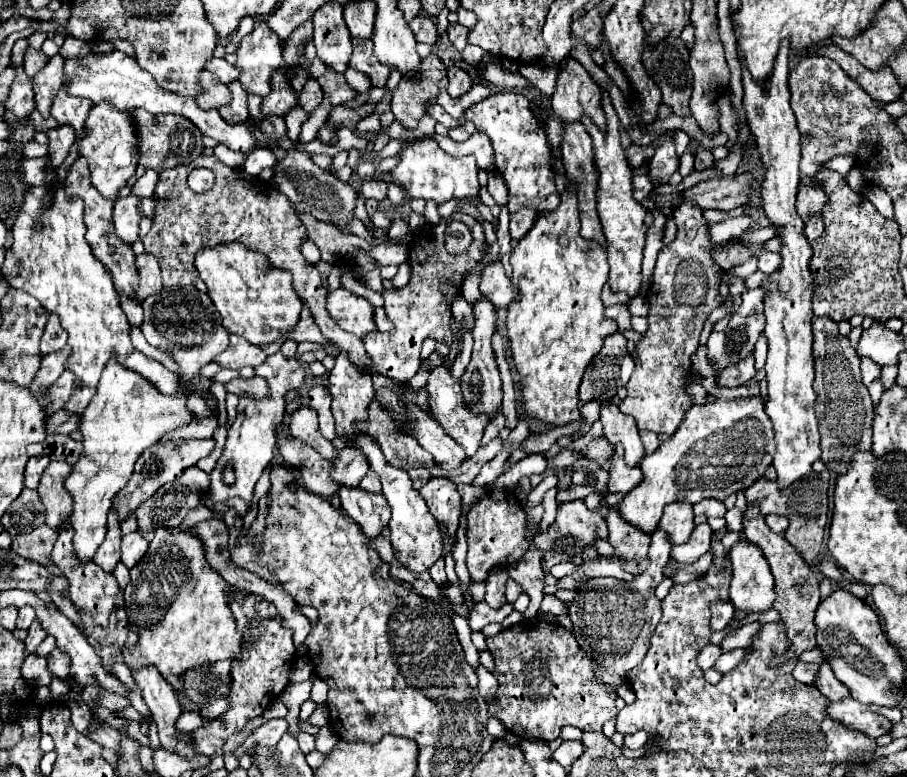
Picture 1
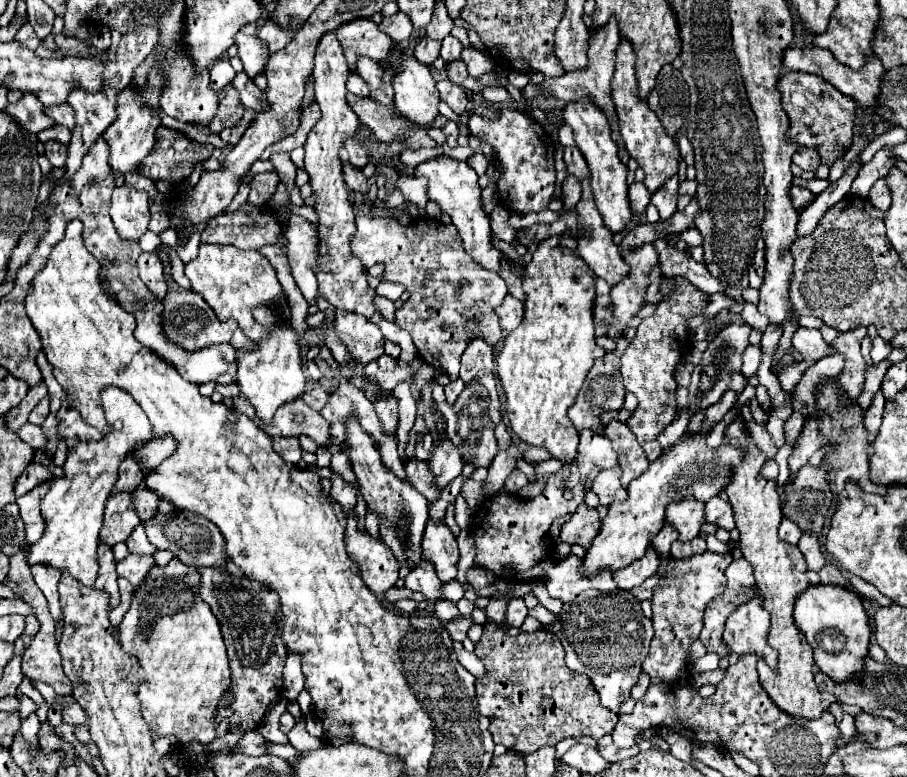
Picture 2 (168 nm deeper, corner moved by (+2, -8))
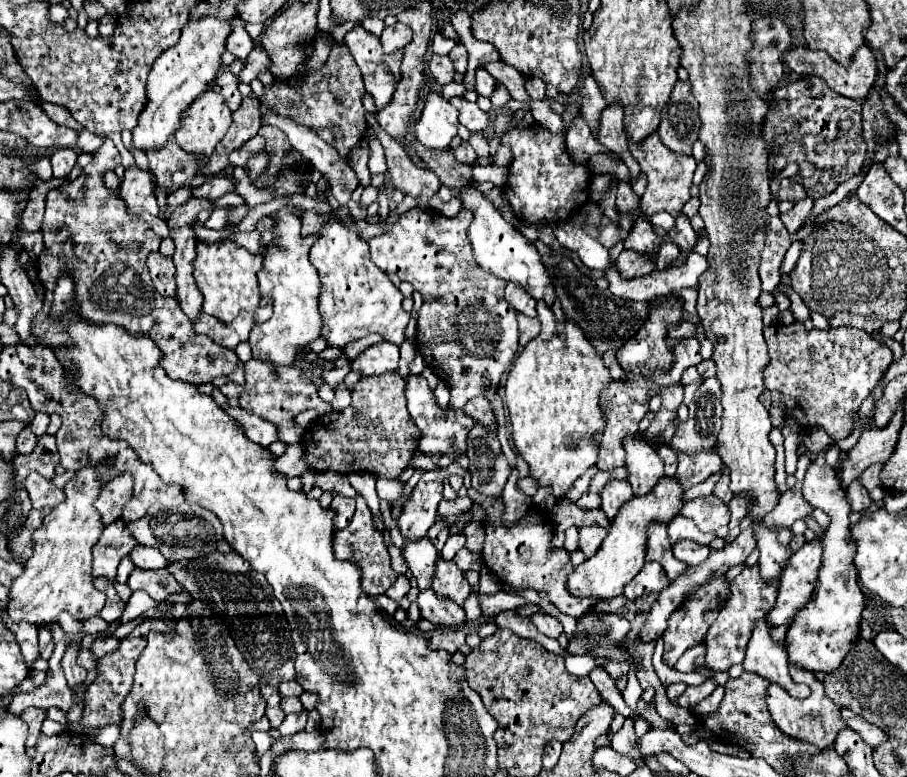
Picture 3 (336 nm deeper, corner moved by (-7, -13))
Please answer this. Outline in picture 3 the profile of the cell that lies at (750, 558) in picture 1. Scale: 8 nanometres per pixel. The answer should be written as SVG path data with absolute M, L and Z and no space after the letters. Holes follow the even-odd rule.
M765 619L757 621L757 625L753 627L743 667L745 667L745 671L757 673L757 675L761 675L773 683L779 683L793 697L803 699L809 695L807 685L797 685L791 681L789 669L787 669L787 651L771 639L769 625Z

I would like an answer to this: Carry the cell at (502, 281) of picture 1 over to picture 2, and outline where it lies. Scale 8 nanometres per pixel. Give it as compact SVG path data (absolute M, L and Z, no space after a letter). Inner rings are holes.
M506 296L504 304L500 304L500 308L496 308L496 314L500 316L502 330L512 332L520 326L520 322L524 318L524 304L512 296Z

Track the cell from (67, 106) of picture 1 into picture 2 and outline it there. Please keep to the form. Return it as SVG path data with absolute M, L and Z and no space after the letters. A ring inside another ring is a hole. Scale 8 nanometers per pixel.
M58 104L58 106L48 106L44 108L46 116L54 118L56 124L64 124L68 128L74 128L74 116L72 116L72 108L68 108L68 104Z

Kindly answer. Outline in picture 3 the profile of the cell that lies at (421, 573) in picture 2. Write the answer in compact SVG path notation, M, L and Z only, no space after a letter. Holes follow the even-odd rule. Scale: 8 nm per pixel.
M425 589L417 595L417 605L421 609L421 617L429 619L433 623L441 623L447 627L461 625L465 621L465 611L459 605L453 605L453 601L445 601L443 597L437 597L433 589Z

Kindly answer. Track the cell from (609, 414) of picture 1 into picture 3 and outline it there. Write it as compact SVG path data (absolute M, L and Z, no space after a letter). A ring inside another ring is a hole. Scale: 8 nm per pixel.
M625 437L623 449L627 451L627 481L635 495L647 495L649 489L663 477L663 461L657 451L639 437Z

